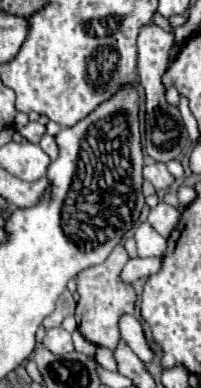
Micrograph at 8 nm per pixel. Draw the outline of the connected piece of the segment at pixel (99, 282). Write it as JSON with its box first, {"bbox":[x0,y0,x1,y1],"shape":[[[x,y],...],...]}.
{"bbox":[76,244,134,350],"shape":[[[118,244],[112,254],[106,258],[104,264],[92,266],[84,272],[78,274],[78,306],[76,306],[76,322],[80,324],[80,332],[84,334],[86,340],[94,342],[96,346],[106,346],[110,350],[116,348],[118,340],[120,340],[120,332],[118,332],[118,318],[128,312],[134,314],[134,288],[130,284],[124,284],[120,280],[120,270],[124,268],[124,264],[128,262],[128,254],[124,250],[122,244]]]}

